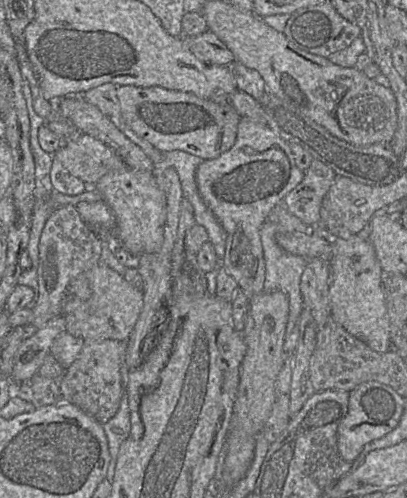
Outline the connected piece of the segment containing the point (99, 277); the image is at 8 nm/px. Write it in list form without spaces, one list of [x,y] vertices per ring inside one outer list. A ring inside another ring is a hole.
[[[98,263],[71,282],[61,317],[66,323],[66,333],[82,338],[86,343],[103,339],[126,341],[132,334],[143,307],[143,291],[129,284],[112,268]]]

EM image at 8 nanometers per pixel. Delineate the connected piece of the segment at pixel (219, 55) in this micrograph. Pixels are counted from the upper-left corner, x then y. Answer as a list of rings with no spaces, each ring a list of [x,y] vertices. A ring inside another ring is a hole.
[[[206,31],[198,36],[182,36],[190,51],[201,60],[217,65],[232,66],[236,60],[233,52],[219,37]]]

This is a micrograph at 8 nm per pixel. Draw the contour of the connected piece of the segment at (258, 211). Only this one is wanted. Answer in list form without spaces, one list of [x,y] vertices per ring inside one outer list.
[[[242,118],[232,148],[217,158],[205,159],[196,170],[195,178],[201,198],[223,229],[230,234],[230,237],[225,236],[226,248],[219,266],[222,266],[225,272],[233,277],[249,299],[263,291],[265,280],[261,229],[267,222],[271,211],[283,202],[286,195],[294,190],[304,177],[304,170],[301,170],[295,163],[291,150],[293,145],[297,144],[283,139],[270,127],[268,122]]]

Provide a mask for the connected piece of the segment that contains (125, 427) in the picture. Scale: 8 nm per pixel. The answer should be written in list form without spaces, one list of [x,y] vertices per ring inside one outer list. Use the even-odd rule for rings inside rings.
[[[124,392],[122,395],[120,407],[117,413],[111,420],[103,424],[103,427],[108,440],[109,454],[111,459],[106,477],[107,480],[111,482],[119,448],[128,438],[131,430],[128,394],[126,392]]]

